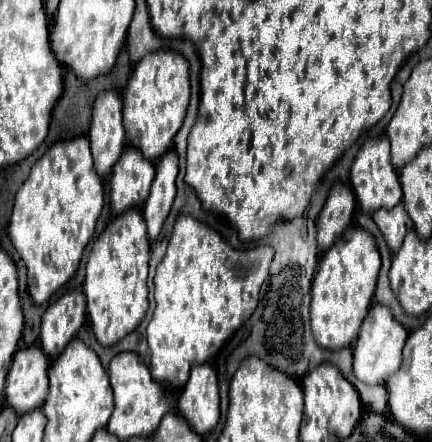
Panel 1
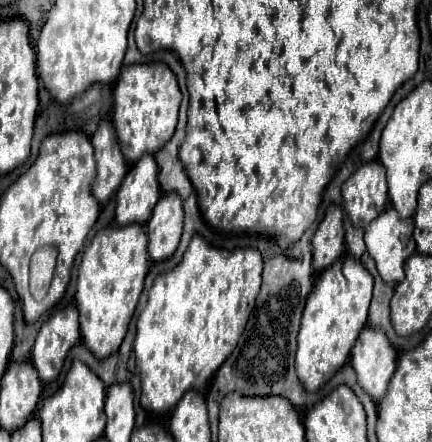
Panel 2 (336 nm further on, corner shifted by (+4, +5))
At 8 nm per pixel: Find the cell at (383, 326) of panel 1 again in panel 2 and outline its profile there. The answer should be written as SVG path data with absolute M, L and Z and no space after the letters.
M369 324L361 330L351 352L351 366L357 372L359 386L379 402L397 368L397 352L383 330Z

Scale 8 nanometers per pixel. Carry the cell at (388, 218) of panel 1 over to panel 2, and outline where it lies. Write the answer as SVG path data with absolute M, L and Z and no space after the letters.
M389 206L365 228L367 252L373 256L377 270L385 282L401 282L403 264L415 252L413 218L401 218Z

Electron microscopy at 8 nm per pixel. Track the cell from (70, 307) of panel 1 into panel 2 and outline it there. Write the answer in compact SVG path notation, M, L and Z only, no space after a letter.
M75 306L59 310L41 326L33 346L33 364L43 382L53 382L59 376L67 352L79 338L79 312Z

